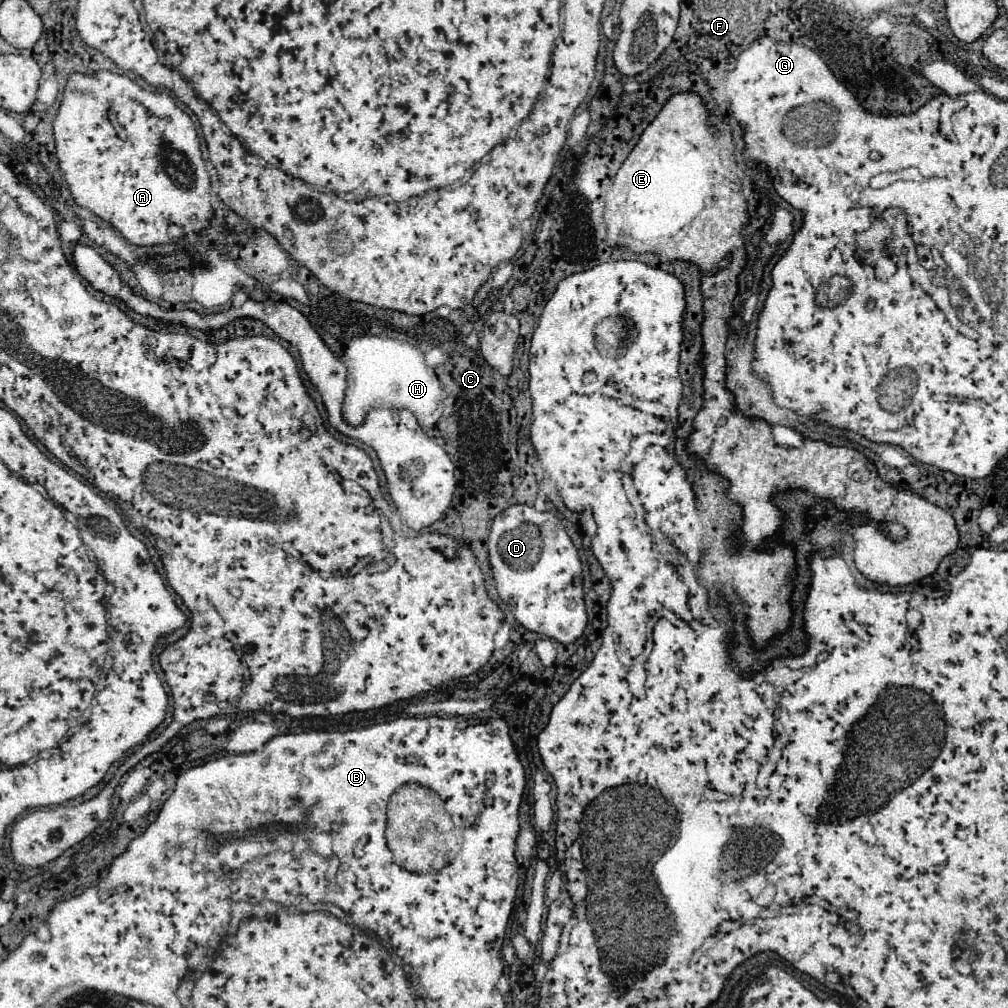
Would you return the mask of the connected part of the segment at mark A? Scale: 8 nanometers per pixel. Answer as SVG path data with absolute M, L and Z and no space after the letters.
M72 74L54 120L58 166L74 202L116 228L134 246L172 244L186 232L202 232L212 218L210 174L202 160L192 118L164 92L150 92L122 74Z

